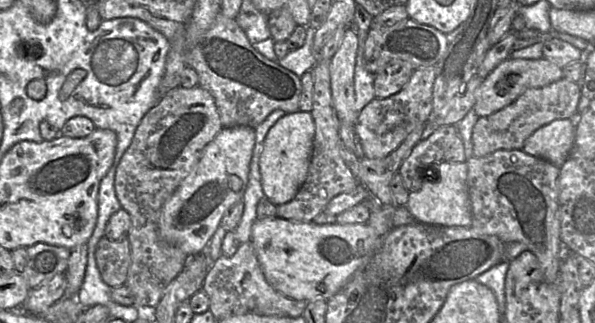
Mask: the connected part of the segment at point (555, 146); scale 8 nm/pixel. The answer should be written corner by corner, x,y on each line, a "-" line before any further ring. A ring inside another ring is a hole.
557,119
531,134
525,141
522,150
560,167
571,153
575,135
574,119

